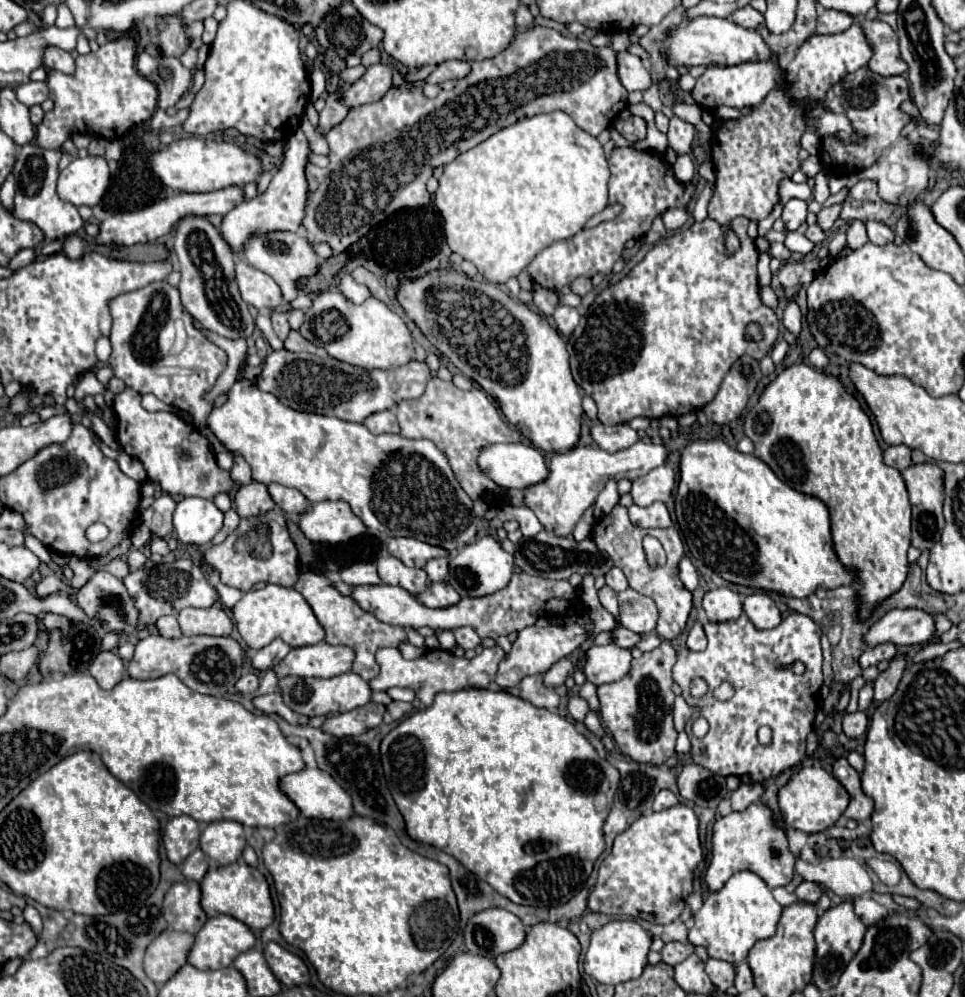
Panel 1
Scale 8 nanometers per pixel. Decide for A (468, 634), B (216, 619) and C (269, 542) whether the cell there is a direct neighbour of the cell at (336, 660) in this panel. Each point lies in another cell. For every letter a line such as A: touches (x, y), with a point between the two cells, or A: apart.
A: apart
B: apart
C: apart

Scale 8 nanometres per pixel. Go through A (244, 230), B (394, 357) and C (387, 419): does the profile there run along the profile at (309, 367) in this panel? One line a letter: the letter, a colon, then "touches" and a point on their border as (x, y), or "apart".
A: apart
B: touches (368, 368)
C: touches (377, 412)

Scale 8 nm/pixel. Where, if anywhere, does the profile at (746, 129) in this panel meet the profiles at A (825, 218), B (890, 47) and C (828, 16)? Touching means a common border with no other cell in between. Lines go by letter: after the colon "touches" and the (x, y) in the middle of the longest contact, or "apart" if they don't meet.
A: apart
B: touches (866, 41)
C: touches (837, 33)

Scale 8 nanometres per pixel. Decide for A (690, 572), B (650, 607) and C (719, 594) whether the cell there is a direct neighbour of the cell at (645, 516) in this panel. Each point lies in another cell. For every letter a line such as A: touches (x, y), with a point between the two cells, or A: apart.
A: apart
B: apart
C: apart

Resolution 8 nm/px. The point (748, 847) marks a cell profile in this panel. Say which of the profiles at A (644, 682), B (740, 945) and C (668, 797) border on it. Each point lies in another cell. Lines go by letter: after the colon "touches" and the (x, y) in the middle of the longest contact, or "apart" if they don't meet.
A: apart
B: touches (738, 872)
C: apart

